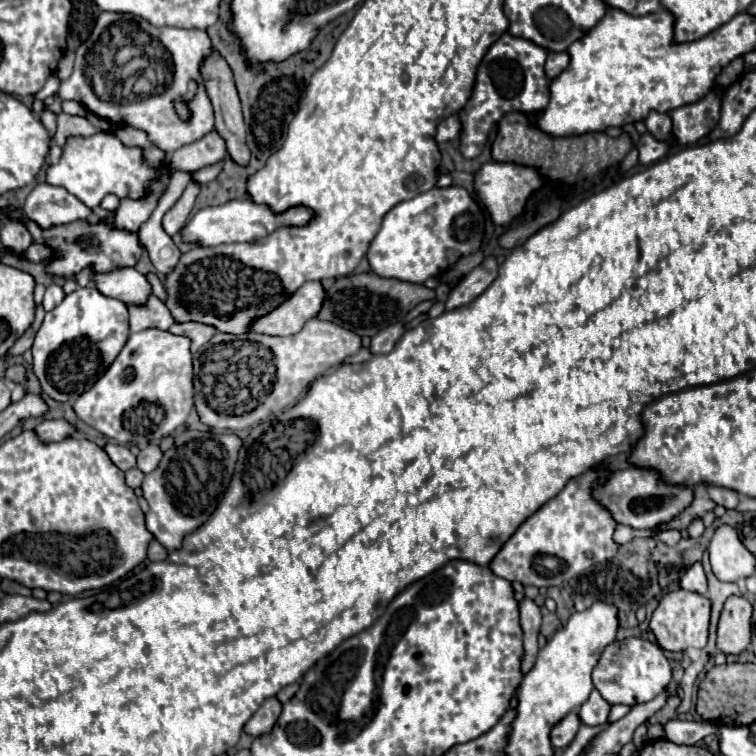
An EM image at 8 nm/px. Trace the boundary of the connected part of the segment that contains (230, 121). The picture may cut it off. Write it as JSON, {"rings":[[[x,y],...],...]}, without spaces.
{"rings":[[[214,53],[204,65],[202,65],[202,75],[206,79],[206,89],[208,89],[208,97],[214,105],[214,113],[216,113],[216,131],[224,137],[226,145],[228,145],[228,153],[232,157],[234,163],[246,167],[250,163],[250,149],[246,145],[246,125],[242,119],[242,111],[240,111],[240,99],[232,81],[232,73],[230,67],[226,65],[226,61]]]}

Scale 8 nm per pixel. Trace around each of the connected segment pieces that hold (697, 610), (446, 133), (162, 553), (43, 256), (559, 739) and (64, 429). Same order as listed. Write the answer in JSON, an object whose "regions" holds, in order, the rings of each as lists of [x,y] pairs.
{"regions":[[[[678,587],[672,593],[664,593],[664,597],[660,597],[660,603],[654,609],[648,623],[650,631],[654,633],[658,645],[666,651],[686,651],[690,647],[702,649],[708,641],[710,607],[712,607],[712,601],[708,601],[708,597]]],[[[450,115],[440,121],[438,133],[436,133],[436,143],[446,143],[450,139],[456,139],[460,133],[460,121],[458,115]]],[[[154,539],[154,541],[150,543],[150,547],[148,547],[148,559],[150,559],[150,561],[164,561],[166,555],[168,555],[166,549]]],[[[30,245],[28,253],[26,253],[26,259],[34,261],[34,263],[46,263],[46,261],[50,261],[50,257],[52,257],[52,251],[44,245]]],[[[568,713],[562,721],[558,721],[550,731],[550,741],[554,747],[568,747],[572,739],[576,737],[576,731],[580,727],[580,719],[576,713]]],[[[46,419],[36,427],[36,435],[46,443],[62,441],[74,433],[76,433],[76,427],[66,419]]]]}

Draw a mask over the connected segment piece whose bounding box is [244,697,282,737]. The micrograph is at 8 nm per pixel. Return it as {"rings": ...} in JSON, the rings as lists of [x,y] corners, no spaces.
{"rings":[[[270,697],[268,701],[264,701],[260,705],[260,709],[252,715],[252,719],[246,723],[246,733],[250,733],[252,737],[260,737],[264,733],[272,731],[272,725],[278,721],[282,713],[282,703],[276,697]]]}

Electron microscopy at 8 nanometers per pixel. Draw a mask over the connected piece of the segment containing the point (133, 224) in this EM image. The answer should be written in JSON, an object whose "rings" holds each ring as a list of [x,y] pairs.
{"rings":[[[160,167],[160,179],[152,183],[152,191],[148,197],[132,201],[132,199],[122,199],[120,207],[116,209],[116,215],[110,219],[104,219],[106,223],[114,223],[120,229],[128,229],[128,231],[138,231],[138,227],[150,217],[150,213],[156,207],[156,201],[160,199],[160,195],[166,191],[168,185],[168,173],[166,167]]]}

